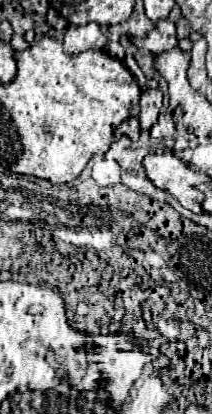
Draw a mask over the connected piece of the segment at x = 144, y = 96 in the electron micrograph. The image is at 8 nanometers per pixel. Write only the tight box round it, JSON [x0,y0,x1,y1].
[139,89,163,129]

